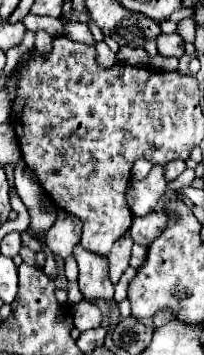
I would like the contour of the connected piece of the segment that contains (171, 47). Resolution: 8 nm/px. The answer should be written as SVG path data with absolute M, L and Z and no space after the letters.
M160 33L156 37L158 41L158 53L164 55L164 57L182 57L184 55L184 39L178 35L178 33Z

